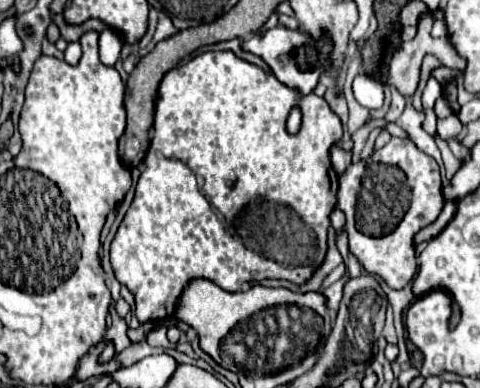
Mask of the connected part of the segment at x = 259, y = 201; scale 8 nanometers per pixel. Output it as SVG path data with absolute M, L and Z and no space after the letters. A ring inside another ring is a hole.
M210 50L172 68L162 78L158 90L154 136L146 154L146 168L140 174L136 196L110 246L114 276L134 294L138 322L146 324L172 316L184 286L192 278L208 278L226 292L238 292L244 282L260 282L264 278L280 278L296 286L306 284L314 274L314 268L308 264L318 254L314 232L318 232L318 238L326 238L330 214L336 208L330 148L340 138L340 118L324 98L316 94L302 96L298 90L282 84L272 72L238 58L230 50ZM292 108L300 108L302 112L306 108L306 132L288 134L286 120Z

